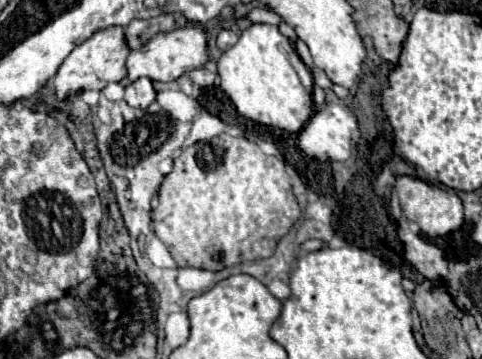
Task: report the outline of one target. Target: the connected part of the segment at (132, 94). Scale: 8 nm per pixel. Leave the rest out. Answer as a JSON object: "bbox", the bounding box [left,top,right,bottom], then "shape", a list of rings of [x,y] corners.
{"bbox":[125,78,157,108],"shape":[[[147,78],[135,80],[125,88],[125,102],[135,108],[151,106],[155,102],[155,96],[157,96],[157,92],[153,88],[153,82]]]}

